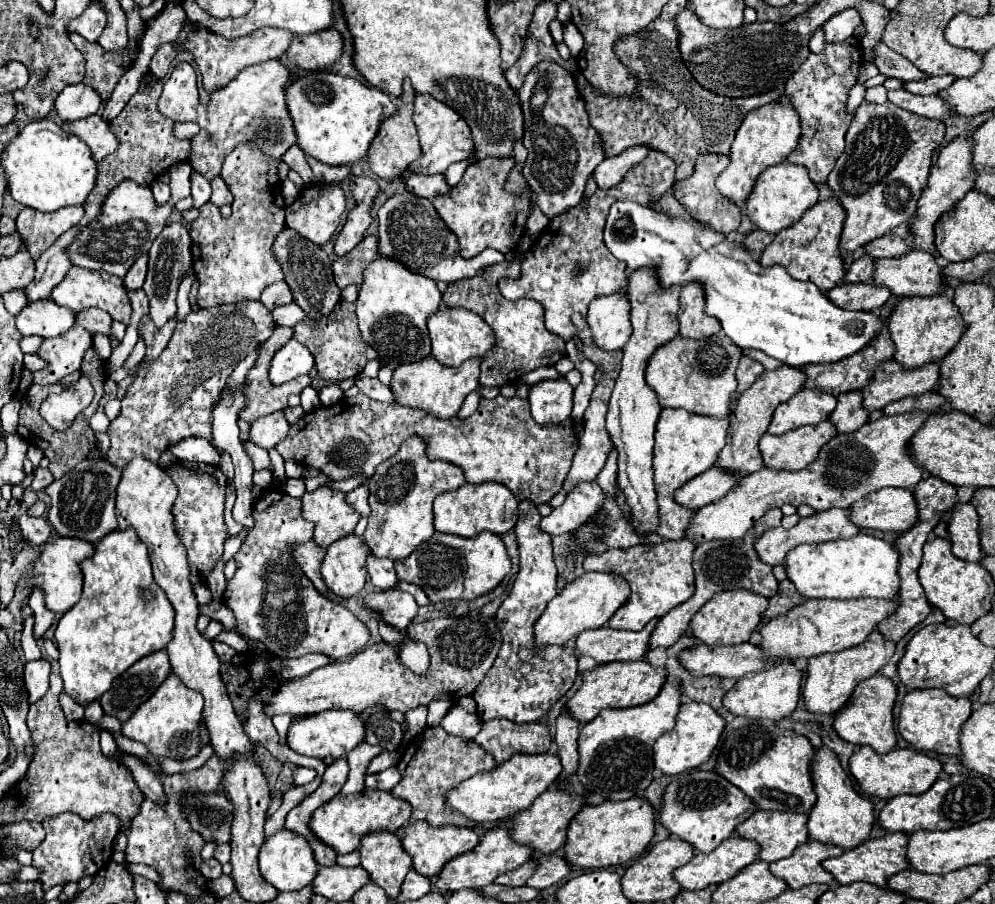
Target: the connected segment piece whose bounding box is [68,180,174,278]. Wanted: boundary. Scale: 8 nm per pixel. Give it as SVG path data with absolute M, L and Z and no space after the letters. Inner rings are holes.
M124 180L104 200L100 218L92 222L88 230L82 230L76 242L68 248L72 254L72 264L92 270L106 270L118 278L124 278L132 262L148 254L152 242L166 226L166 220L172 214L172 210L174 204L156 204L150 186L140 186L136 182Z

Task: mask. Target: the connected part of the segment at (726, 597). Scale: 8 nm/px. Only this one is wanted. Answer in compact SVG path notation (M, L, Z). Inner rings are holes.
M728 590L716 594L712 600L708 600L702 610L690 620L692 634L702 640L704 644L742 644L748 642L754 628L760 624L762 612L768 608L768 598L762 594L756 594L752 590Z

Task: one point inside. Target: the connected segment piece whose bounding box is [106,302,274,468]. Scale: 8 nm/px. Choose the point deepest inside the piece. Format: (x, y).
(172, 398)

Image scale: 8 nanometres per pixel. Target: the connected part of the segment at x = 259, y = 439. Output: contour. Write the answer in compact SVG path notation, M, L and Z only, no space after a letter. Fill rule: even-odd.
M274 412L252 422L250 440L260 448L270 450L288 436L288 430L290 430L290 422L284 418L284 414Z

